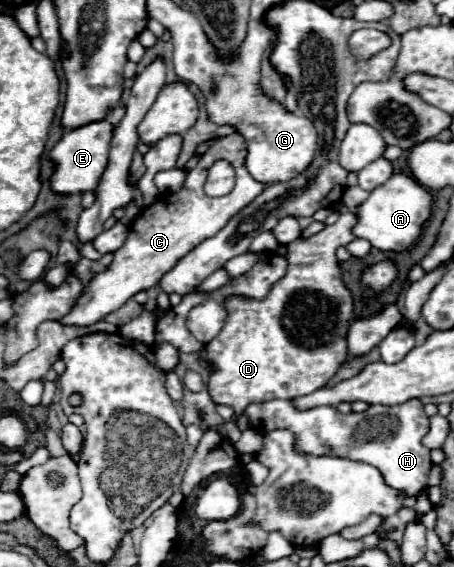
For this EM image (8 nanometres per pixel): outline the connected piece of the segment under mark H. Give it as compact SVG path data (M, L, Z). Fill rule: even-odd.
M268 400L260 404L250 404L246 408L250 426L258 432L270 432L278 428L294 430L298 438L296 446L308 454L322 456L342 456L350 460L360 460L376 466L386 484L406 492L406 496L416 494L426 486L428 472L432 468L430 448L422 446L422 438L428 434L430 420L424 412L420 400L408 400L400 406L380 406L372 404L364 412L342 414L334 406L316 406L310 410L298 410L292 400Z

